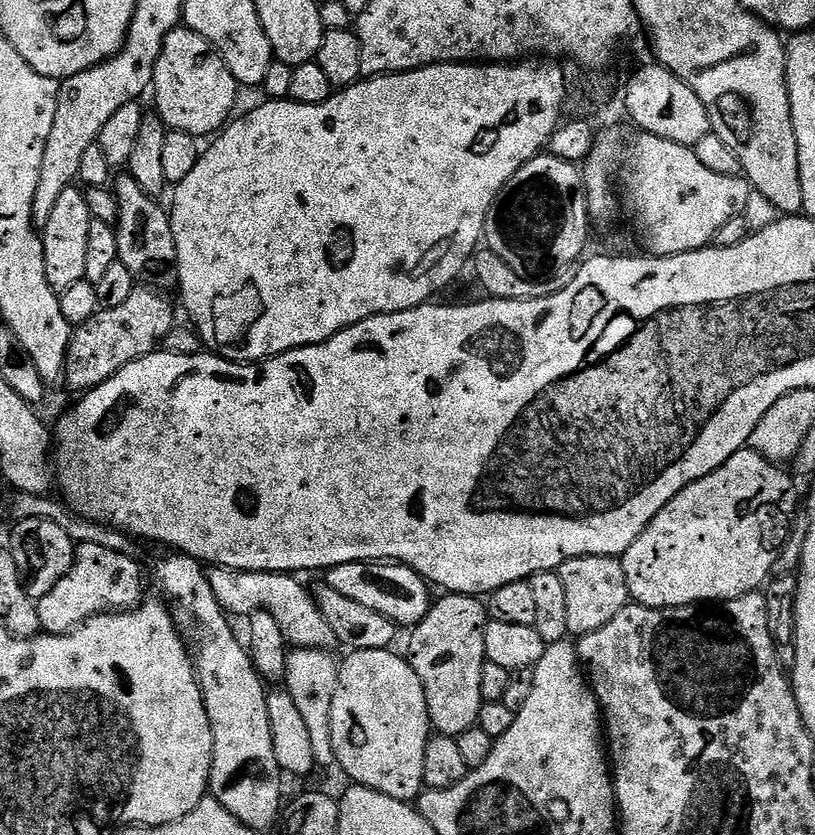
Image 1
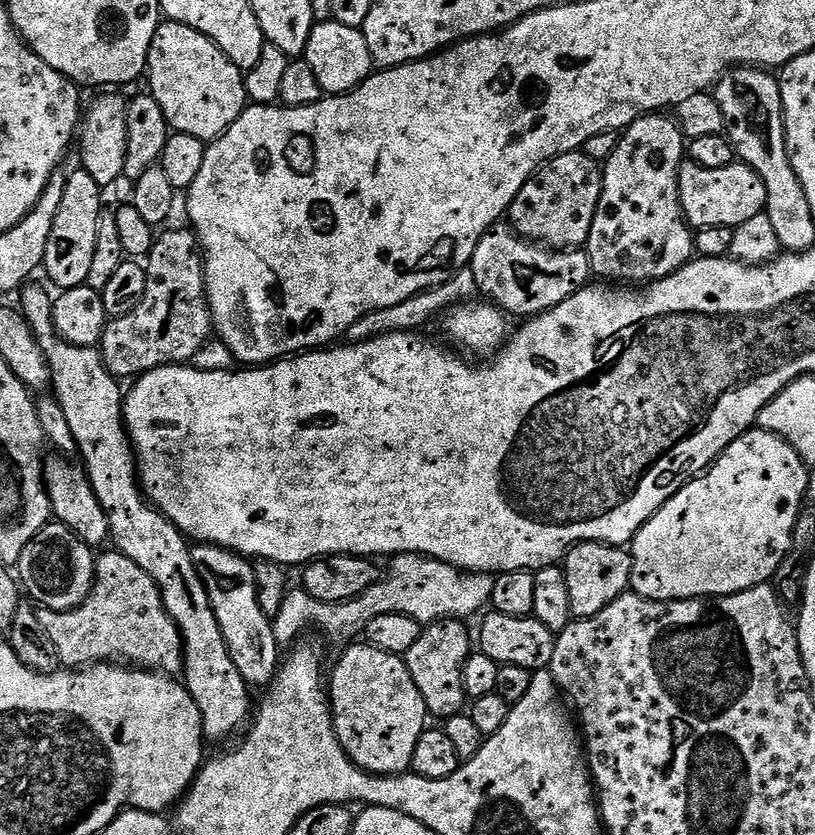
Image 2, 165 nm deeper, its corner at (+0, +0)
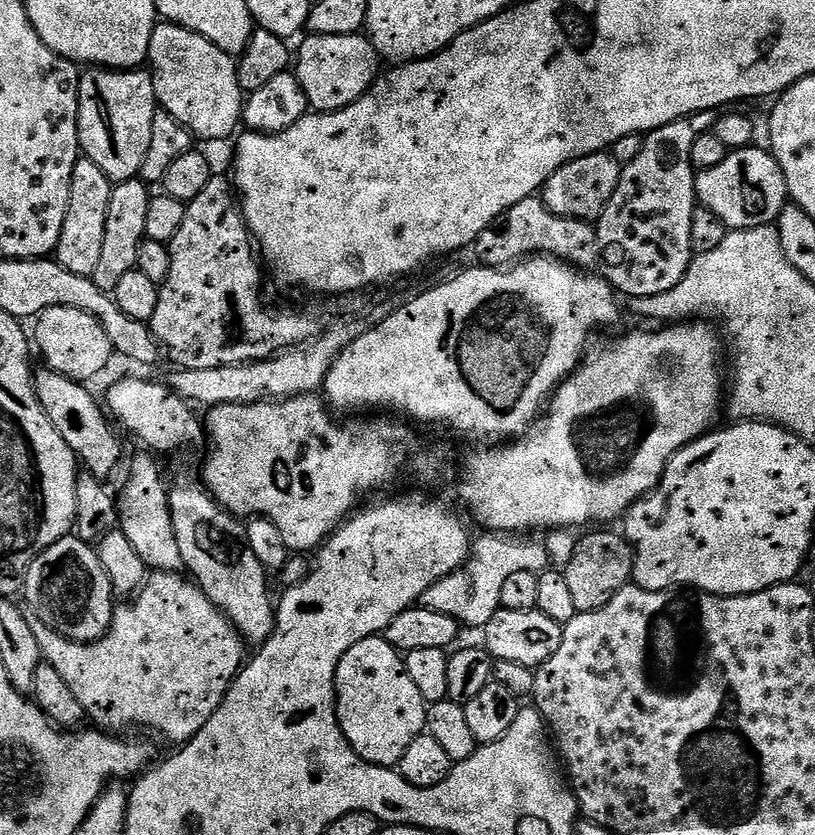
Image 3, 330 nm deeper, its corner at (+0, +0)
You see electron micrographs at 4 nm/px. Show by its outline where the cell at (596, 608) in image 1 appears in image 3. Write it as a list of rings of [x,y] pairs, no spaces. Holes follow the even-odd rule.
[[[592,530],[589,536],[580,536],[574,546],[574,558],[562,569],[574,598],[577,612],[598,610],[614,598],[632,580],[632,547],[619,531]]]

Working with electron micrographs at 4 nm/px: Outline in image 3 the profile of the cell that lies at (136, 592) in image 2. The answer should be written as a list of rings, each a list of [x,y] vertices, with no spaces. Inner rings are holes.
[[[153,571],[151,575],[144,581],[144,585],[140,587],[140,591],[135,593],[127,602],[120,602],[112,609],[112,621],[108,627],[108,632],[101,640],[93,640],[90,644],[77,644],[74,640],[67,640],[62,634],[58,634],[54,630],[50,630],[50,626],[40,623],[38,614],[34,614],[34,610],[24,608],[24,617],[26,623],[30,625],[30,631],[34,633],[34,638],[38,638],[38,646],[43,663],[54,666],[54,670],[58,670],[58,675],[66,681],[66,686],[70,686],[70,690],[74,694],[74,698],[78,698],[78,702],[82,702],[85,717],[89,721],[93,720],[97,729],[103,730],[109,734],[124,734],[127,728],[149,728],[152,732],[157,732],[164,740],[176,744],[172,746],[183,746],[188,741],[193,740],[198,734],[198,730],[202,730],[202,726],[206,726],[206,722],[210,722],[210,718],[218,710],[218,706],[224,700],[224,695],[228,693],[228,688],[232,685],[236,675],[239,674],[242,665],[245,663],[244,648],[245,641],[233,624],[228,623],[222,612],[214,606],[214,602],[210,602],[210,598],[193,582],[187,575],[180,572],[157,572]]]

